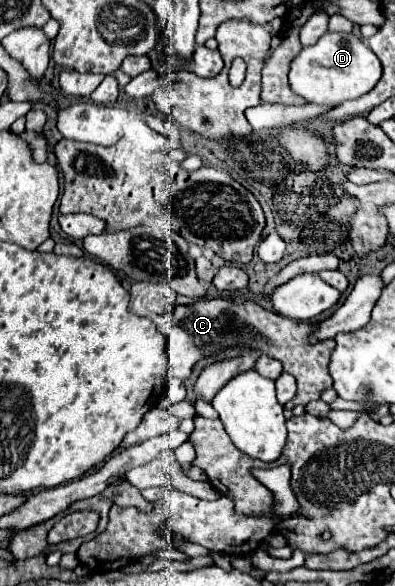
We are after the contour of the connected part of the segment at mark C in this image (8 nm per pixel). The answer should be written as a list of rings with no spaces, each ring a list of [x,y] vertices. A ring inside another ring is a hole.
[[[202,299],[192,305],[176,305],[174,309],[174,329],[168,335],[168,359],[170,373],[178,379],[188,379],[196,361],[206,355],[220,353],[232,345],[242,345],[248,349],[260,349],[262,353],[278,359],[284,371],[294,375],[298,381],[298,395],[284,405],[292,409],[294,405],[306,405],[308,401],[320,399],[320,393],[332,387],[332,377],[328,373],[330,353],[334,341],[322,341],[316,345],[306,345],[314,323],[298,323],[294,319],[280,317],[262,309],[256,303],[234,303],[224,299]]]

